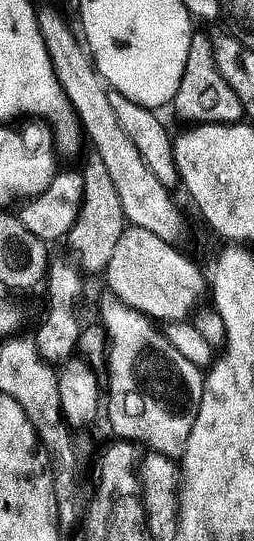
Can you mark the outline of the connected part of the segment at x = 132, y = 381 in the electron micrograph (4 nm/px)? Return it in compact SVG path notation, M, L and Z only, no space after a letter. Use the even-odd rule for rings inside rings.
M109 300L102 305L100 325L106 330L108 342L108 409L110 405L110 425L115 433L113 436L139 447L147 445L150 453L181 459L188 447L188 435L192 435L192 427L196 423L202 393L206 390L203 370L184 359L165 338L163 330L145 314L128 307L123 301Z

